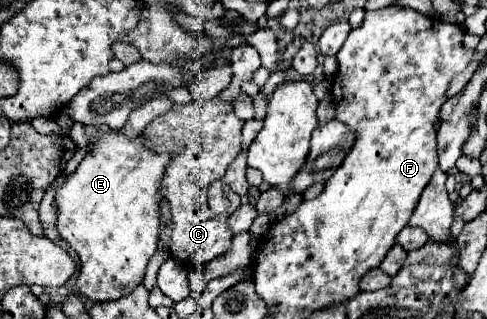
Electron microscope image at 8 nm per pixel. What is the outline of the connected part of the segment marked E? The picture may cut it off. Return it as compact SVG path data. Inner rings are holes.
M110 131L54 195L58 233L80 257L78 293L90 301L114 301L134 291L158 247L158 187L170 155L152 153L140 141L140 135L128 139L120 131Z

